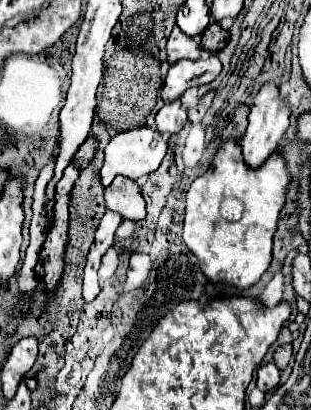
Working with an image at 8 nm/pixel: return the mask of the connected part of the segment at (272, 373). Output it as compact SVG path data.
M274 362L266 364L266 366L260 366L258 370L258 382L256 386L262 390L262 392L272 392L280 382L280 370Z

